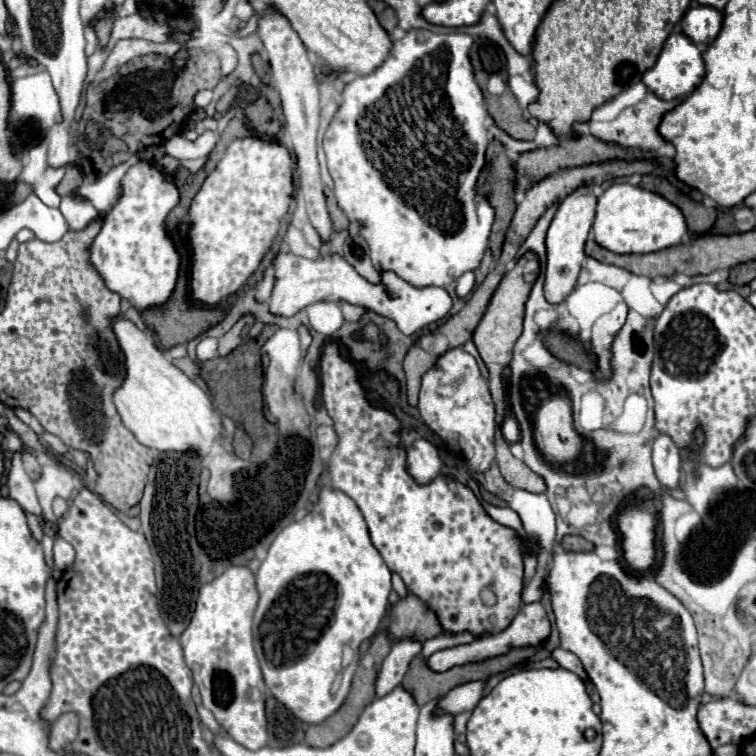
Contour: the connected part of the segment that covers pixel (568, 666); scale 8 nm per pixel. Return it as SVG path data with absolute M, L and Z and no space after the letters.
M555 648L555 650L553 650L553 658L555 658L555 662L557 662L561 668L575 672L581 680L587 680L585 668L583 668L581 660L579 660L575 654L571 654L571 652L563 650L563 648Z

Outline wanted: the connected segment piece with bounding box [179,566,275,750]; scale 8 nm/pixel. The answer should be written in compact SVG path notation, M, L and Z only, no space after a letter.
M229 566L213 582L201 586L191 624L179 638L185 652L185 662L193 670L193 680L201 690L203 706L213 712L217 722L233 736L233 740L237 740L241 746L249 750L271 748L269 720L265 718L265 698L275 698L265 684L259 658L255 656L255 644L251 636L251 620L255 618L255 608L257 608L255 574L247 566Z

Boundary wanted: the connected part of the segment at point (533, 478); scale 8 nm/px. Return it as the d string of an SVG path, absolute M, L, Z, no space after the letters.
M497 422L497 434L495 434L495 448L497 448L497 464L501 468L503 478L513 486L513 488L521 488L527 492L545 492L547 484L541 476L537 476L535 472L531 472L521 460L517 460L511 452L509 452L509 444L503 440L501 432L499 432L499 424Z

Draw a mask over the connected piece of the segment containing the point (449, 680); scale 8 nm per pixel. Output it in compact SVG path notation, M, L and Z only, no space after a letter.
M515 648L515 650L511 650L511 652L505 654L505 656L497 656L497 658L493 658L493 660L485 660L485 662L479 662L479 664L455 666L455 668L451 668L451 670L447 670L447 672L441 672L441 674L431 672L431 670L425 666L425 660L423 660L421 656L417 656L417 658L413 658L413 662L409 664L409 672L405 674L405 680L403 680L401 686L417 700L417 706L423 706L423 704L427 704L429 700L435 700L435 698L445 696L445 692L457 688L457 684L467 684L469 680L485 680L485 678L489 678L489 676L493 676L493 674L501 674L501 672L513 670L513 666L517 666L517 664L521 664L523 660L531 658L533 654L535 654L535 648Z

